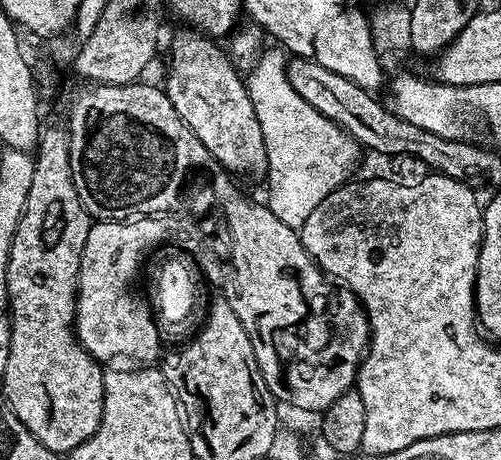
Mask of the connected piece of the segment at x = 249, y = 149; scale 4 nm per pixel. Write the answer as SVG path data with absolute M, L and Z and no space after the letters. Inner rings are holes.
M193 29L183 32L170 47L170 72L164 82L167 97L188 129L196 133L204 149L208 149L210 156L227 172L235 176L261 176L266 170L266 146L243 76L238 76L239 68L225 50L222 52L214 44L217 42L211 36Z

